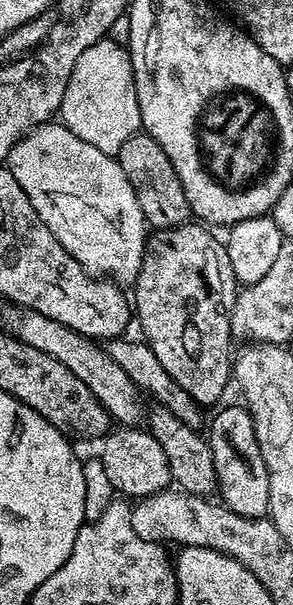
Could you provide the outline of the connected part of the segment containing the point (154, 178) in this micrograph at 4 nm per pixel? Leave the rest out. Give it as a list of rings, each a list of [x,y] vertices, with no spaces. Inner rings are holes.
[[[143,133],[126,137],[122,149],[114,158],[122,165],[122,173],[130,177],[130,185],[134,185],[134,197],[138,197],[138,205],[142,205],[142,213],[148,220],[149,228],[181,227],[193,218],[182,181],[178,181],[178,173],[174,173],[170,157],[166,157],[162,145],[158,145],[154,137]]]

